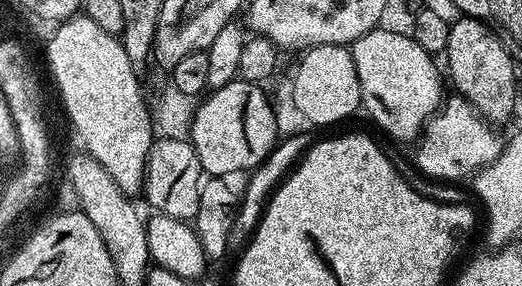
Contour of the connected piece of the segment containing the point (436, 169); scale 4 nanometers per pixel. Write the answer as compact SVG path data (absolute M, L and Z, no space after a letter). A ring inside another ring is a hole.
M457 98L454 101L454 104L446 103L426 120L415 144L417 168L433 180L468 181L486 164L494 164L501 156L503 136L497 133L500 131L494 130L489 121L472 107L468 100Z

